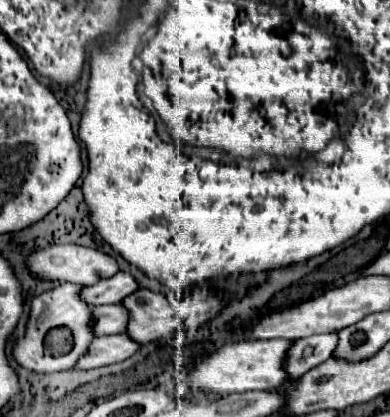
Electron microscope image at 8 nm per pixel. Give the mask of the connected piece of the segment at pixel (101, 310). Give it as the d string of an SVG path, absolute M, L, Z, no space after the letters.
M123 303L99 305L93 311L93 327L95 327L97 337L111 335L111 333L123 333L127 329L127 321L131 321L131 313L123 309Z

